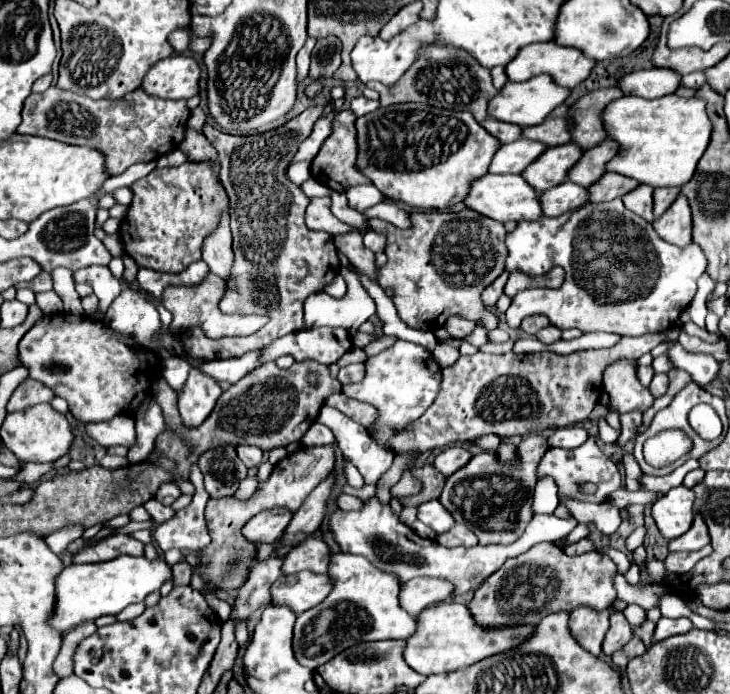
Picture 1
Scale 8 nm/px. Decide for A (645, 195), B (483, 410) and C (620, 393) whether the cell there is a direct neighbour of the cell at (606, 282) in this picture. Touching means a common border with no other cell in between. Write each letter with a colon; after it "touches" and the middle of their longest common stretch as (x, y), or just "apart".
A: touches (634, 212)
B: touches (650, 333)
C: apart

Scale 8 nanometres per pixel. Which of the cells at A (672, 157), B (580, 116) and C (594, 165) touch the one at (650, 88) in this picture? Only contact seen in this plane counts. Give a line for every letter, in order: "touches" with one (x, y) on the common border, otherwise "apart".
A: touches (649, 98)
B: touches (620, 89)
C: apart

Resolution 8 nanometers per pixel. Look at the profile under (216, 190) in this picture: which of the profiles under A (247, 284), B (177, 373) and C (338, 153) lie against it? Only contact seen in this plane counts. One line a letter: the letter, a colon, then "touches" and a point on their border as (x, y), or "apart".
A: touches (225, 191)
B: apart
C: apart

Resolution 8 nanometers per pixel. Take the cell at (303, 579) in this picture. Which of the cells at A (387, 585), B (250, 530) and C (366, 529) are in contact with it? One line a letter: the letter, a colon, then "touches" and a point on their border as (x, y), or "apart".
A: touches (324, 598)
B: apart
C: apart

